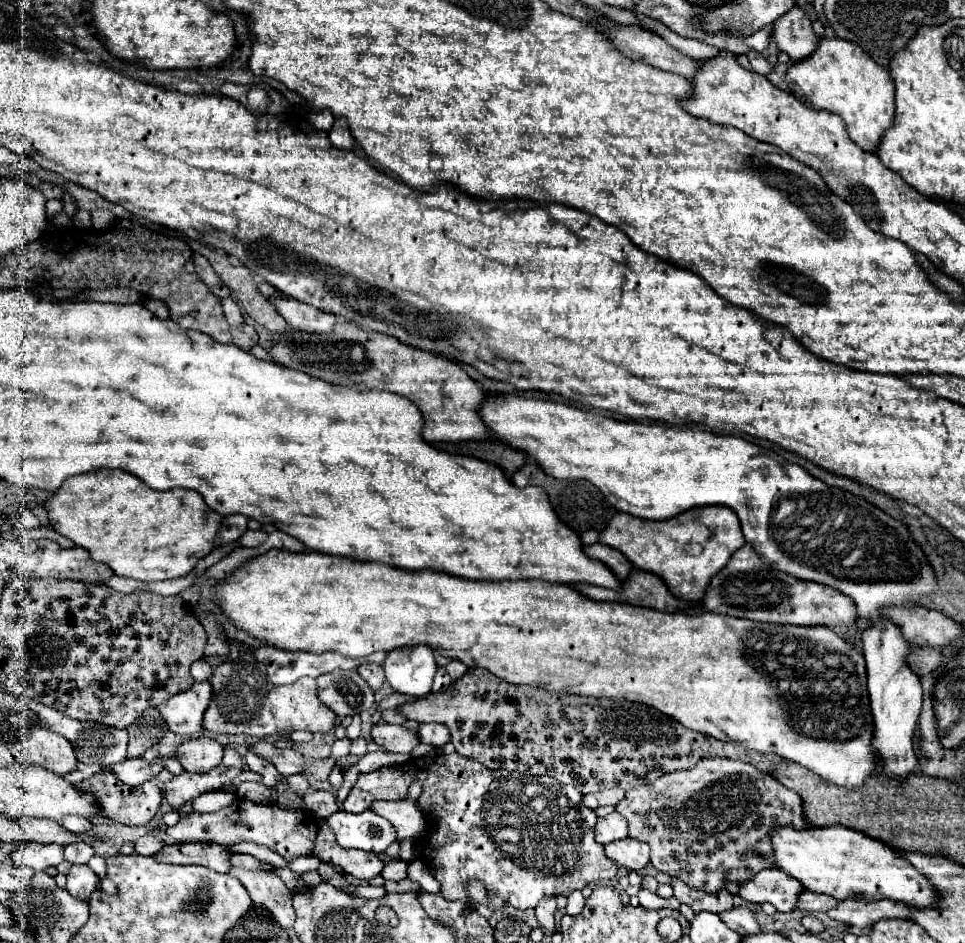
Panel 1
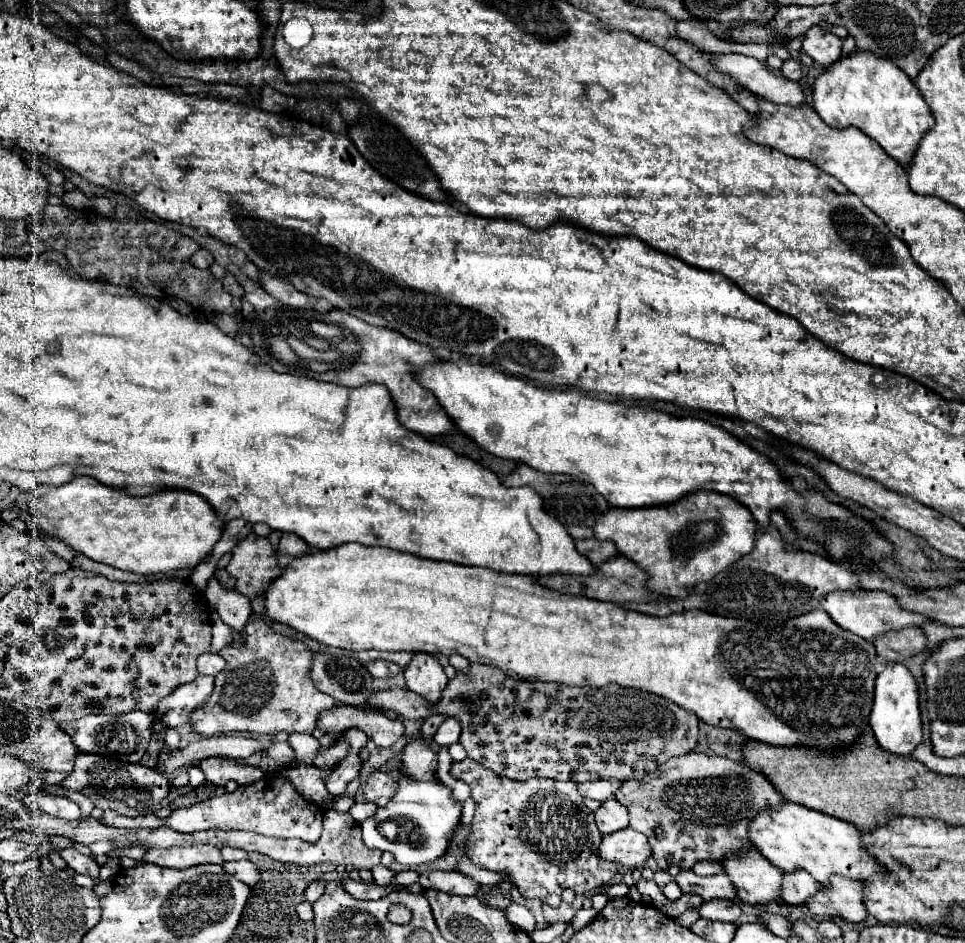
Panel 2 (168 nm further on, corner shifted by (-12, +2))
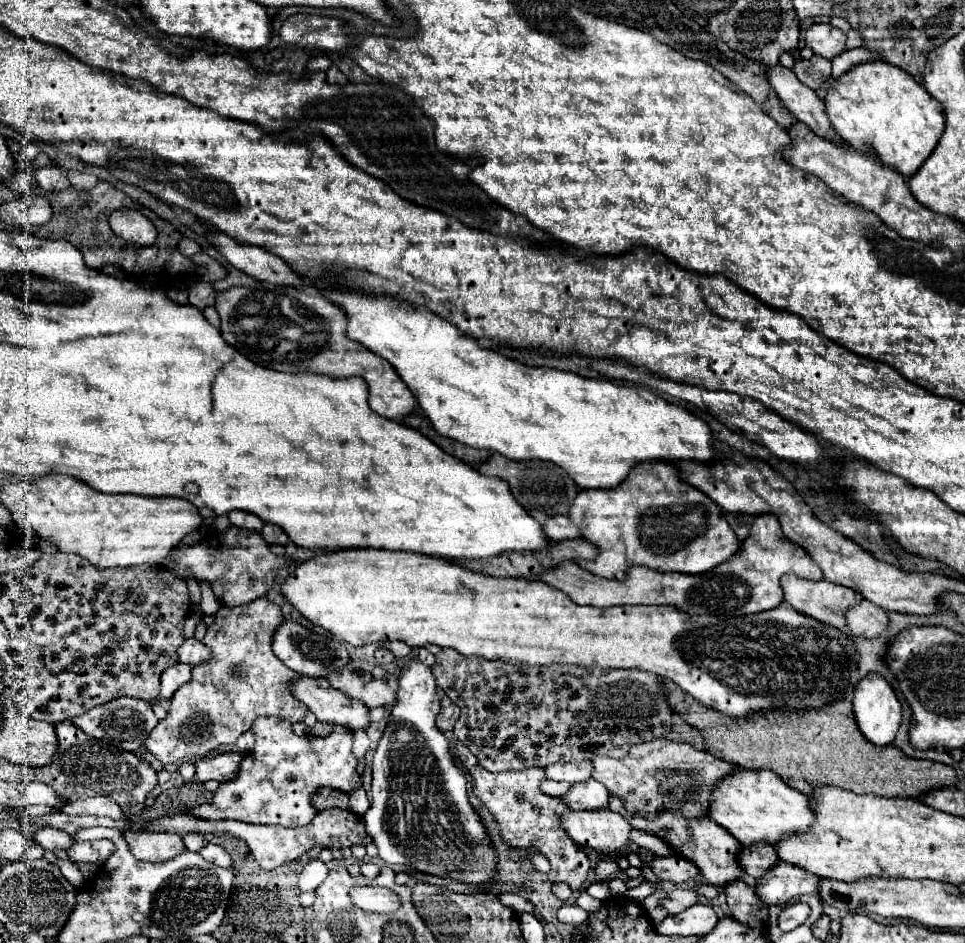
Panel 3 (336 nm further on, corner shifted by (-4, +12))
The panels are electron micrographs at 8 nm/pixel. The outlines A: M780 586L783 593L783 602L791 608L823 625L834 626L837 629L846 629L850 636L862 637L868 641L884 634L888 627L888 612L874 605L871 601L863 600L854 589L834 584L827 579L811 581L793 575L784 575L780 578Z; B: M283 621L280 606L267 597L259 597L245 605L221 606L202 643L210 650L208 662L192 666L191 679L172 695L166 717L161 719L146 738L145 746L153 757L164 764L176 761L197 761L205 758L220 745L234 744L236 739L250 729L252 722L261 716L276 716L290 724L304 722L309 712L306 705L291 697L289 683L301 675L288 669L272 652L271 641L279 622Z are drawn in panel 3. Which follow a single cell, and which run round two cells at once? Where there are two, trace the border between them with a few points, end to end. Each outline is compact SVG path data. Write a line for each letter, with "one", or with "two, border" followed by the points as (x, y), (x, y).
A: two, border (862, 599), (849, 605), (842, 612), (845, 617), (846, 628)
B: one

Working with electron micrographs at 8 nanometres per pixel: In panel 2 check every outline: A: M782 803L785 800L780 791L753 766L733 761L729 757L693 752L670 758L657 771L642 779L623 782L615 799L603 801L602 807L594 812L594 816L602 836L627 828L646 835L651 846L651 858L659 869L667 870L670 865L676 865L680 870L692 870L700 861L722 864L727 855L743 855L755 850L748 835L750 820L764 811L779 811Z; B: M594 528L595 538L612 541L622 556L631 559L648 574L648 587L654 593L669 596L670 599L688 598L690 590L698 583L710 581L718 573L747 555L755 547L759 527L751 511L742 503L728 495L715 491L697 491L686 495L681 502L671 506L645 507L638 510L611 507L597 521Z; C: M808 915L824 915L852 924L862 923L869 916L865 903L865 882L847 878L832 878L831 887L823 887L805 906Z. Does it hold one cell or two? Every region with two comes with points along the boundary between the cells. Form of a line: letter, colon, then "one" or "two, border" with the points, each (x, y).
A: two, border (615, 797), (628, 812), (629, 827)
B: one
C: one

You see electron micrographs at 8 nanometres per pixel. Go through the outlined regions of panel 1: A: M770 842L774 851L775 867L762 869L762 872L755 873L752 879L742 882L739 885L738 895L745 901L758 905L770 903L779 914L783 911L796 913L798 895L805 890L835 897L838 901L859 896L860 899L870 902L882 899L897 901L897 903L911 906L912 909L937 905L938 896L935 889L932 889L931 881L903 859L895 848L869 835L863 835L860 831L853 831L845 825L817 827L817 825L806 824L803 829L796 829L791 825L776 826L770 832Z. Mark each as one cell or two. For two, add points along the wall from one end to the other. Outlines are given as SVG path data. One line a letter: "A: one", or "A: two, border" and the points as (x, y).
A: two, border (775, 867), (780, 868), (795, 878), (804, 890)

